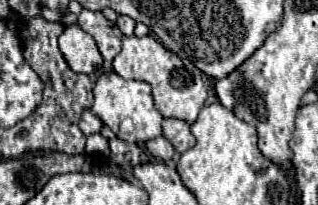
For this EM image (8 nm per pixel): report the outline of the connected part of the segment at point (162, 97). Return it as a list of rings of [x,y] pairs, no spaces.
[[[125,36],[121,52],[113,60],[113,70],[125,80],[149,82],[153,88],[155,108],[165,118],[179,118],[179,120],[185,120],[187,124],[193,124],[207,100],[208,88],[203,82],[203,72],[188,58],[184,58],[181,62],[177,54],[167,50],[153,36],[143,36],[143,38]]]

